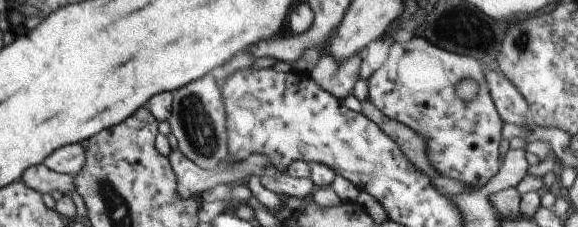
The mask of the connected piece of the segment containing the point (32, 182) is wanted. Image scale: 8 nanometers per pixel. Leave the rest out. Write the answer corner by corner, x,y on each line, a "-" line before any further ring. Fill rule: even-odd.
44,164
29,167
27,171
23,171
20,179
27,184
27,187
42,194
59,191
59,193
70,196
71,191
75,190
72,175
57,173

